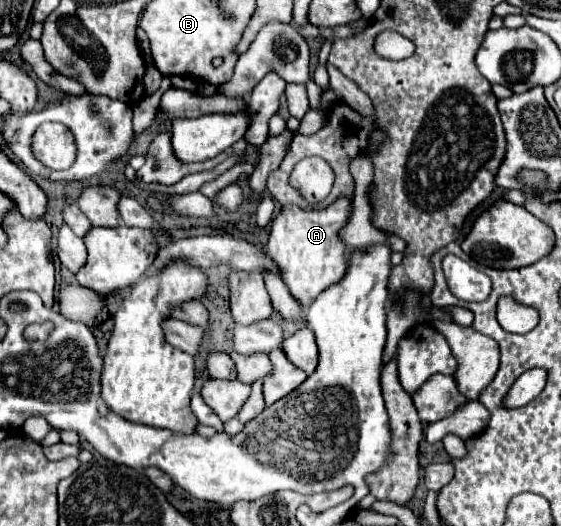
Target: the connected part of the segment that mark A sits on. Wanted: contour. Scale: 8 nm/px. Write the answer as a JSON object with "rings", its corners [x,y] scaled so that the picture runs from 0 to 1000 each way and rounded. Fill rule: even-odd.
{"rings":[[[608,371],[583,394],[561,394],[554,401],[537,397],[533,390],[512,386],[501,394],[494,413],[483,424],[476,477],[480,489],[501,508],[501,527],[515,546],[519,561],[547,584],[579,546],[594,542],[608,530],[608,519],[619,515],[615,477],[619,466],[604,451],[604,435],[611,435],[626,413],[629,371]]]}

